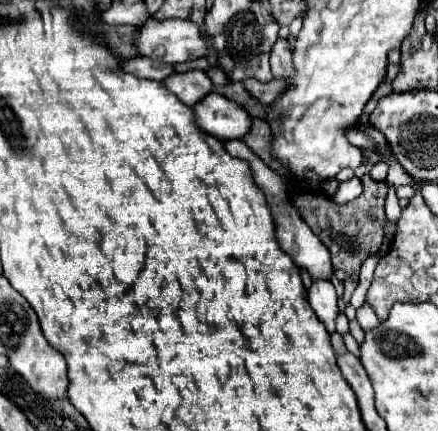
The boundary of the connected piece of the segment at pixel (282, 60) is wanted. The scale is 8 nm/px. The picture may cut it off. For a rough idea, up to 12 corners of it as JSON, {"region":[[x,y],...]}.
{"region":[[277,40],[271,52],[275,78],[293,78],[295,68],[287,40]]}

